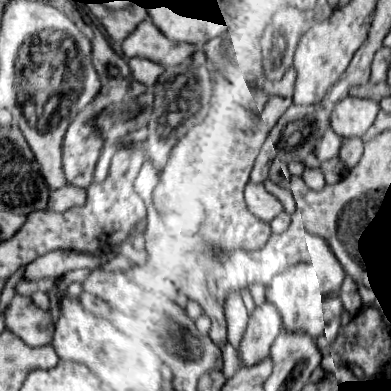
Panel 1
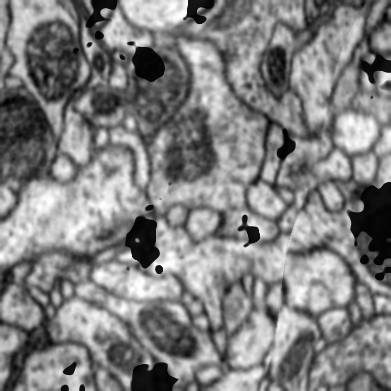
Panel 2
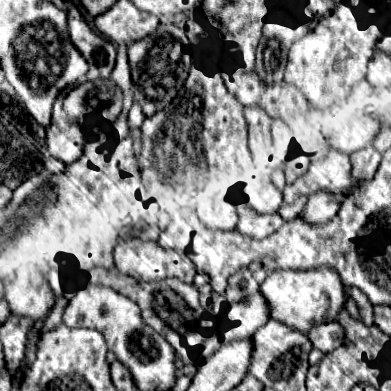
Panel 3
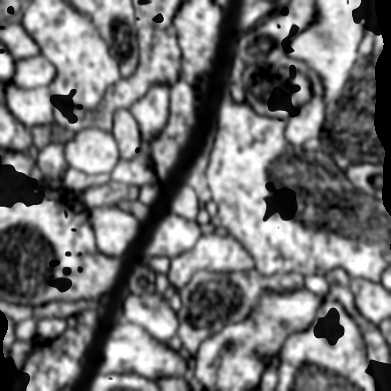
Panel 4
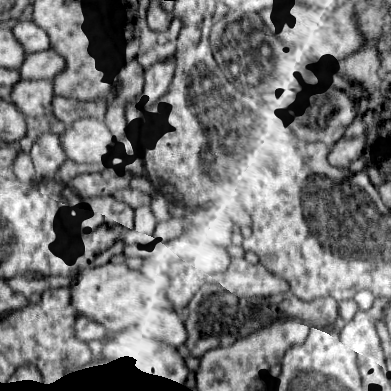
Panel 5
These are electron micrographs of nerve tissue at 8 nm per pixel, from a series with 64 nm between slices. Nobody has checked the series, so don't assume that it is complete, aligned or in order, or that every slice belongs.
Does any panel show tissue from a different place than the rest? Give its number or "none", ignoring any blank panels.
none

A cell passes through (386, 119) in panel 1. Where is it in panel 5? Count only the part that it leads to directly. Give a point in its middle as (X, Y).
(45, 153)

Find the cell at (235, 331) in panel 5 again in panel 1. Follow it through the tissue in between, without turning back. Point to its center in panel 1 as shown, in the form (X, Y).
(173, 334)

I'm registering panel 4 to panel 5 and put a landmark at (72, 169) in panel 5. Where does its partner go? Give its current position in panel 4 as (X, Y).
(81, 180)

